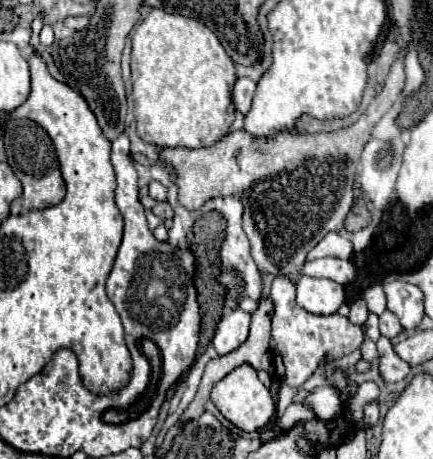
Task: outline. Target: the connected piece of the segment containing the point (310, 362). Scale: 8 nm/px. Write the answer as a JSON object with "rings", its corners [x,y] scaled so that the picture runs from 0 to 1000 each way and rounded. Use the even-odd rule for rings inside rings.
{"rings":[[[635,603],[626,625],[626,647],[635,660],[635,686],[630,686],[630,752],[640,769],[654,782],[658,817],[654,830],[672,843],[700,839],[714,817],[741,795],[741,782],[755,773],[764,786],[788,782],[792,773],[815,769],[838,747],[838,717],[806,704],[801,691],[788,691],[783,682],[769,686],[723,686],[704,673],[686,669],[681,660],[681,621],[663,603]]]}

